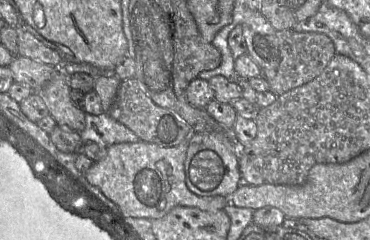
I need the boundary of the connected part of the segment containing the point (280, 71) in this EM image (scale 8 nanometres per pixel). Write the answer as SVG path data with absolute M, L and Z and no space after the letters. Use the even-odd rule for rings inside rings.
M294 29L276 31L280 62L274 72L264 72L270 92L280 96L294 88L302 86L316 78L336 54L334 43L323 33L299 32Z

